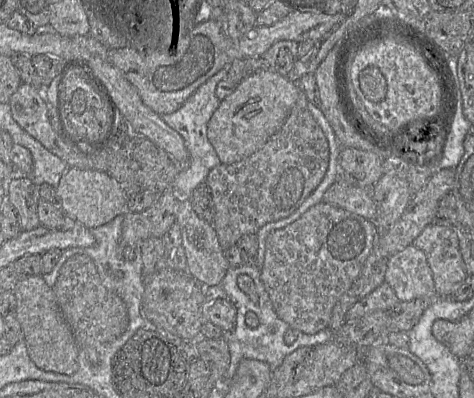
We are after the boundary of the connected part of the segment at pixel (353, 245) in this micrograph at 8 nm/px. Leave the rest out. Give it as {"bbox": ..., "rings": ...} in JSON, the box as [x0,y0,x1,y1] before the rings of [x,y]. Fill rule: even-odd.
{"bbox":[260,201,377,334],"rings":[[[323,201],[293,223],[271,231],[260,274],[277,316],[305,334],[327,329],[333,307],[360,274],[377,236],[373,221]]]}

